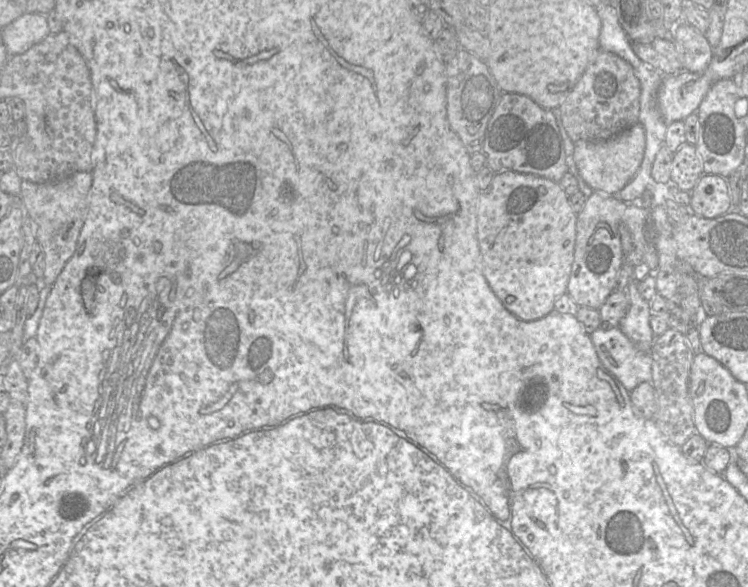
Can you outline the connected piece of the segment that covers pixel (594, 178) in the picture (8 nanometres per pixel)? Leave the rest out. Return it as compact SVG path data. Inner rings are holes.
M636 123L608 140L575 142L574 161L580 176L594 191L616 194L637 173L644 157L645 147L644 127L641 123Z

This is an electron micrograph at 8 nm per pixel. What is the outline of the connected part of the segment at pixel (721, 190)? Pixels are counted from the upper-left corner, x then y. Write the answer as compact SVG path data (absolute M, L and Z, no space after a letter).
M703 174L691 191L691 213L713 219L731 211L732 202L727 179L716 174Z

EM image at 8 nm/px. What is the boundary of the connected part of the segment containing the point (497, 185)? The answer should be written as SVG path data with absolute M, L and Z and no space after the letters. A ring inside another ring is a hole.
M511 170L497 172L488 189L481 192L477 211L477 242L482 259L483 275L488 287L501 305L518 319L523 321L536 321L546 317L555 310L556 300L567 293L568 278L572 269L576 240L576 223L577 214L573 211L569 203L569 196L559 183L547 178Z

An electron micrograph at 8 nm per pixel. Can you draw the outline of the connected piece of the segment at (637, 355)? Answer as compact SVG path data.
M601 325L590 334L601 363L627 391L642 382L651 382L652 359L650 351L637 348L619 326Z

